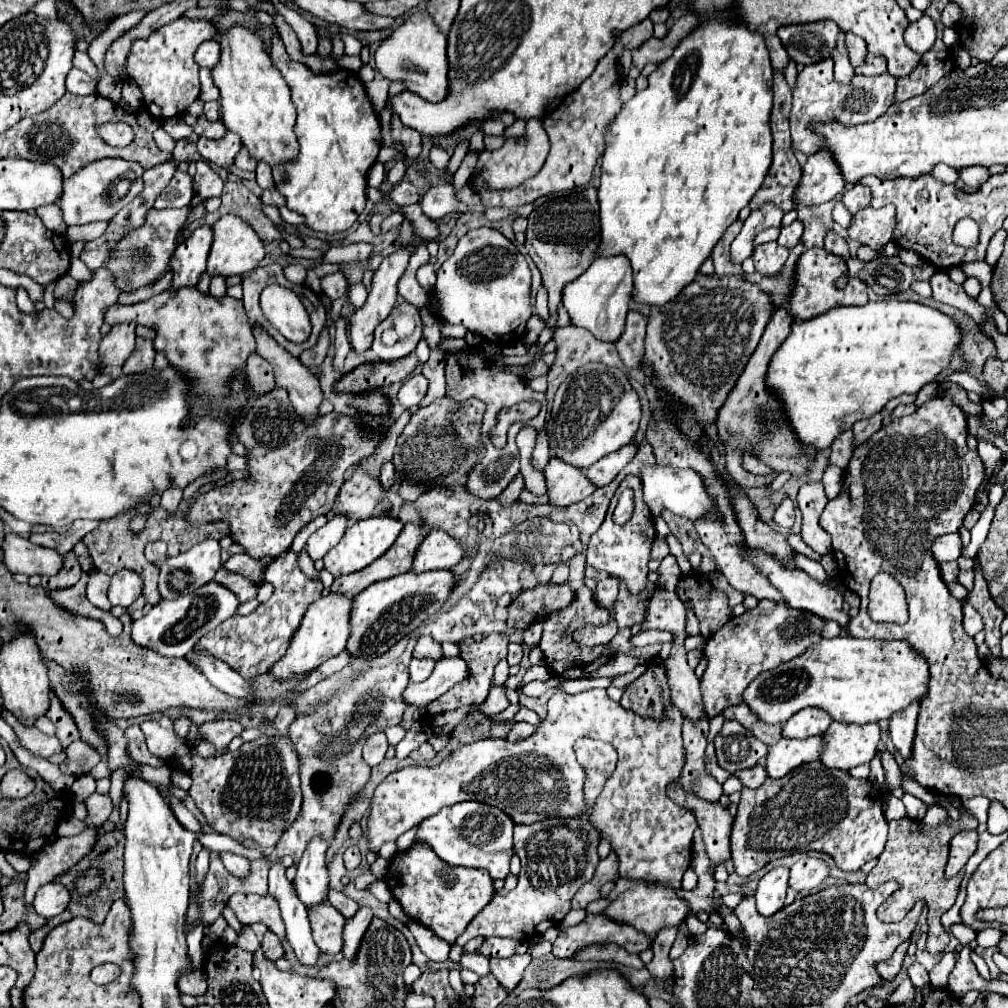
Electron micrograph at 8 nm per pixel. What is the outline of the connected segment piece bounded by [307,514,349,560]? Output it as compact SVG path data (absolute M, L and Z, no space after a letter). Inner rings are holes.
M333 514L323 528L311 534L311 538L307 540L307 552L311 560L323 558L343 538L347 526L349 526L349 518L345 518L345 514Z

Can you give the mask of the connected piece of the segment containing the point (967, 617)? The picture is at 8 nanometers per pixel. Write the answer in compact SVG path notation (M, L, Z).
M965 602L965 604L963 604L963 630L965 630L969 636L975 636L981 628L983 628L981 616L975 612L973 606L969 606L969 604Z

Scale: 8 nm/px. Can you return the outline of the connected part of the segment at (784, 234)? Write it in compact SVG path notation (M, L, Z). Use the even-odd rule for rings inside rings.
M795 220L791 226L781 228L781 236L777 238L777 242L781 246L785 246L785 248L795 248L799 238L801 238L801 234L803 234L803 224L799 220Z

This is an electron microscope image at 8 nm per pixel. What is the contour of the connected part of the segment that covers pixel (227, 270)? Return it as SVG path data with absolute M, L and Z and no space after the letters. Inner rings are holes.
M225 214L221 220L213 224L213 246L207 260L207 272L211 276L247 274L255 270L263 258L265 258L265 244L261 242L259 234L249 226L249 222L243 222L243 218L237 218L235 214Z

